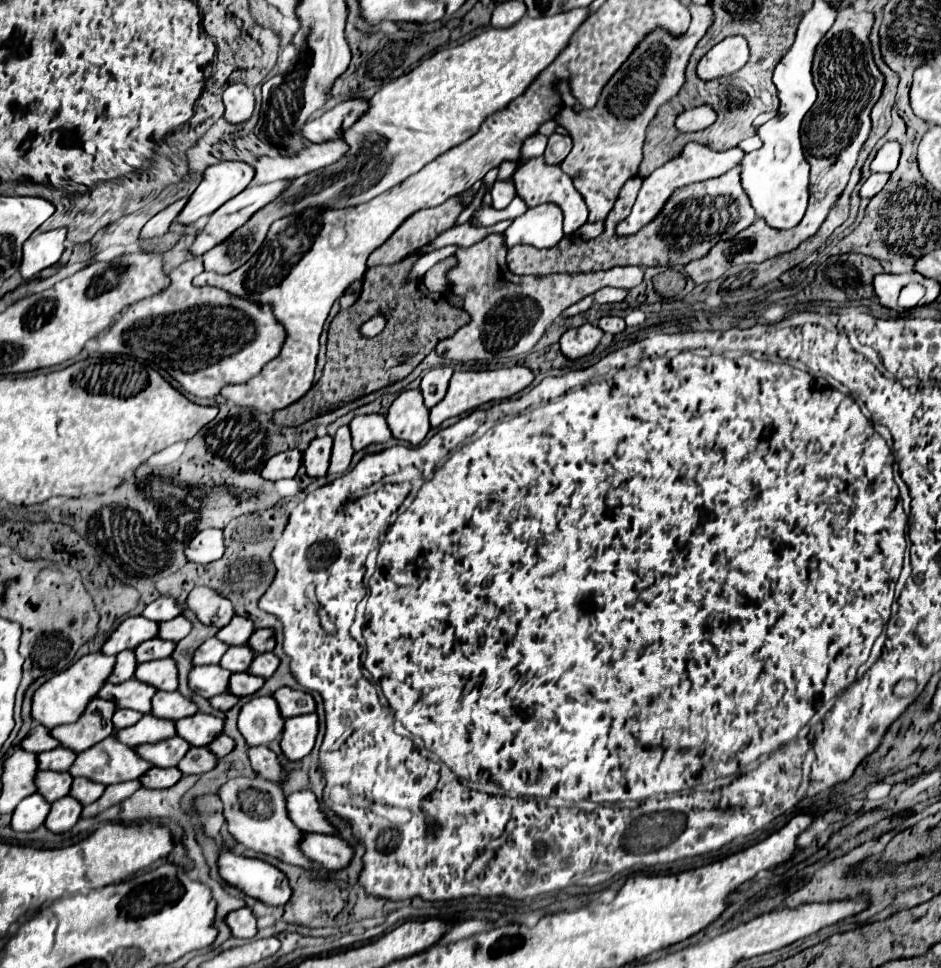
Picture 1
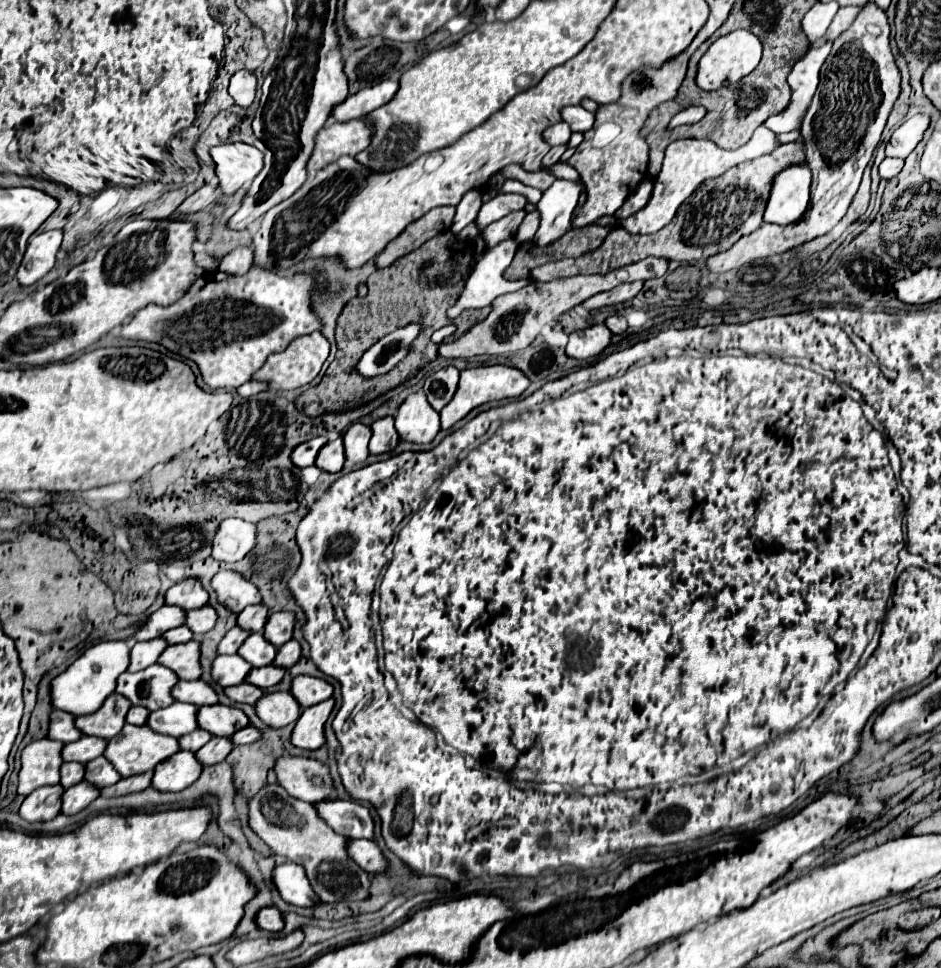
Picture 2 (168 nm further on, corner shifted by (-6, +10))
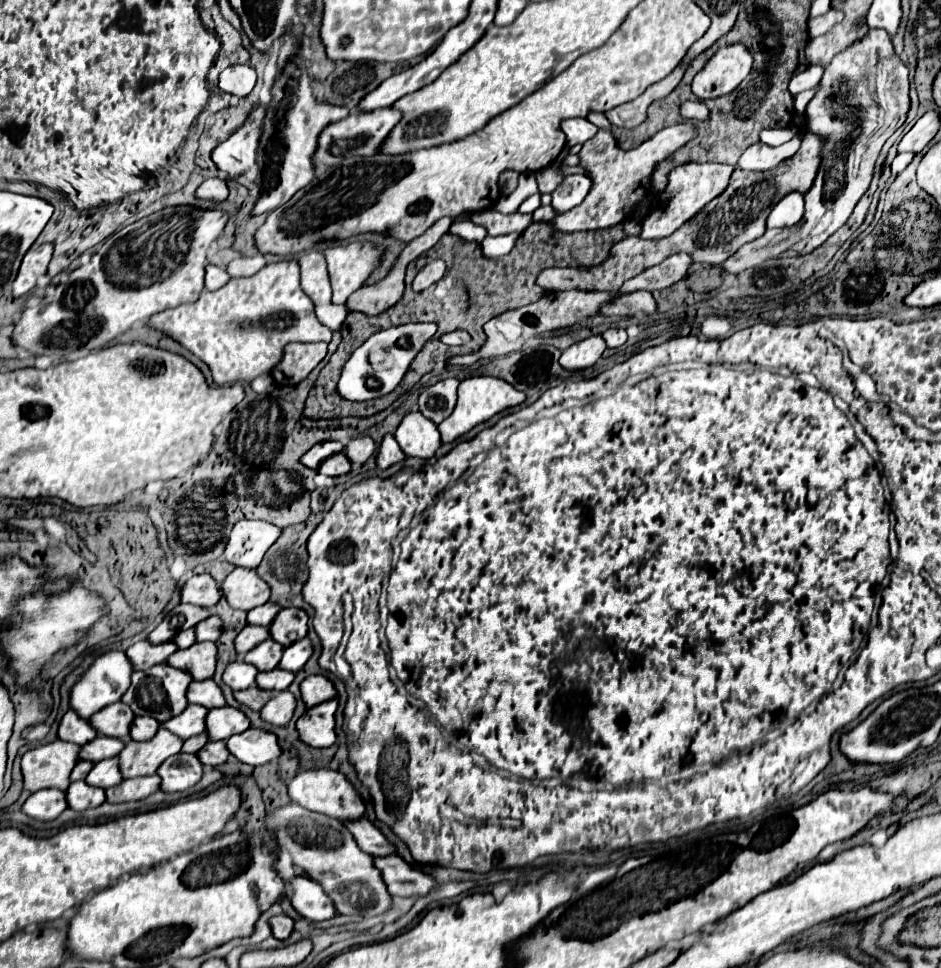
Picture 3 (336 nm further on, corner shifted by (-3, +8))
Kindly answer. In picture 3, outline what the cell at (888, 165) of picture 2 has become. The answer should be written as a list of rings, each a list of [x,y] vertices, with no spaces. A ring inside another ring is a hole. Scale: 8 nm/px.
[[[901,152],[901,154],[897,154],[897,158],[893,160],[893,164],[891,164],[891,170],[893,170],[893,174],[899,174],[901,170],[905,170],[909,164],[911,164],[911,160],[915,158],[915,154],[913,152]]]

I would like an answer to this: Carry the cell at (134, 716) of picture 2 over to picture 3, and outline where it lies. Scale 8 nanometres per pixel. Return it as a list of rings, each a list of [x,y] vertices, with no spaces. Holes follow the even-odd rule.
[[[137,716],[135,720],[133,720],[133,728],[131,728],[131,738],[135,740],[135,742],[145,742],[145,740],[151,740],[155,734],[157,734],[157,730],[159,730],[159,722],[157,720],[153,720],[151,716],[147,718],[147,716]]]

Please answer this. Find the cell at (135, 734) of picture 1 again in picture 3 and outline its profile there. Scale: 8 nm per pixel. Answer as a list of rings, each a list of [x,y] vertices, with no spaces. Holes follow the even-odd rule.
[[[189,704],[181,716],[175,716],[173,720],[165,722],[163,726],[169,728],[171,732],[175,732],[177,736],[181,736],[183,740],[187,740],[191,736],[197,736],[197,734],[205,732],[205,716],[207,716],[207,712],[209,710],[205,706]]]

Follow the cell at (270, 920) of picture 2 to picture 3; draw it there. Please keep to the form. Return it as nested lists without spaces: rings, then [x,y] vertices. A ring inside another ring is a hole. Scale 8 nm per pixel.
[[[279,914],[279,916],[273,916],[271,918],[271,928],[273,928],[273,936],[279,938],[279,940],[287,940],[295,928],[295,922],[285,916],[285,914]]]

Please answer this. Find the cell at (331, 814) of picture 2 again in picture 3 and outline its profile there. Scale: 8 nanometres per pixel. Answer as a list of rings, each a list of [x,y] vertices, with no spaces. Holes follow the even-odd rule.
[[[367,818],[365,820],[357,820],[357,824],[345,824],[349,828],[349,832],[353,832],[359,848],[371,856],[391,856],[395,854],[395,846],[383,836],[383,832],[373,826]]]

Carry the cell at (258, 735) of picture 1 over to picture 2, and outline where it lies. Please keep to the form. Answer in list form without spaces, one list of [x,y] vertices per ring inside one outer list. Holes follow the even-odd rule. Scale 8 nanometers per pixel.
[[[266,692],[254,704],[254,710],[270,728],[284,728],[300,718],[300,704],[290,692]]]

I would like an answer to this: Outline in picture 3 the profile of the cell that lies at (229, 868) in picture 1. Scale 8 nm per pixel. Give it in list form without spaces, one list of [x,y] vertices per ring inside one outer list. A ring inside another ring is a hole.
[[[297,876],[289,882],[289,886],[293,888],[293,908],[307,920],[313,922],[323,922],[323,920],[331,920],[337,910],[333,900],[323,892],[323,888],[305,878],[305,876]]]

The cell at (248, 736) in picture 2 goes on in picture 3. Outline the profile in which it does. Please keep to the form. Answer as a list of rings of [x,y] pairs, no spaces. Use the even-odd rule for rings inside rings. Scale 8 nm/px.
[[[249,728],[241,734],[235,734],[227,740],[229,752],[243,764],[263,766],[281,756],[279,740],[273,732]]]

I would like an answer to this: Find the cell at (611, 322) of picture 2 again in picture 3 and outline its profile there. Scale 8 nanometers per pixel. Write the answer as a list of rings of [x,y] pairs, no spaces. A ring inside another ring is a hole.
[[[609,328],[603,332],[603,340],[607,348],[619,348],[627,342],[627,332],[623,328]]]

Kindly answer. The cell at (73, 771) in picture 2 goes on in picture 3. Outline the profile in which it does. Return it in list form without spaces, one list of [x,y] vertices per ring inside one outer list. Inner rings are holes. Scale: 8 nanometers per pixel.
[[[79,760],[77,766],[75,766],[73,772],[71,772],[71,780],[85,780],[85,776],[89,774],[89,768],[93,768],[91,762],[87,762],[87,760]]]

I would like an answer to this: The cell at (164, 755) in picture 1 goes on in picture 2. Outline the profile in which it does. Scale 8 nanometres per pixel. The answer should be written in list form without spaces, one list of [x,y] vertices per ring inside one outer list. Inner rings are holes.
[[[194,730],[186,736],[182,736],[178,742],[180,742],[180,750],[190,750],[190,752],[196,752],[198,748],[202,748],[212,736],[206,732],[206,730]]]

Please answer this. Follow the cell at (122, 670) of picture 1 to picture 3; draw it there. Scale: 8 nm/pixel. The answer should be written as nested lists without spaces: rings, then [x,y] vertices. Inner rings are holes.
[[[147,640],[133,644],[127,650],[129,660],[133,662],[135,670],[147,670],[155,664],[163,664],[167,662],[167,658],[177,650],[177,644],[173,640],[163,642],[163,644],[149,644]]]

